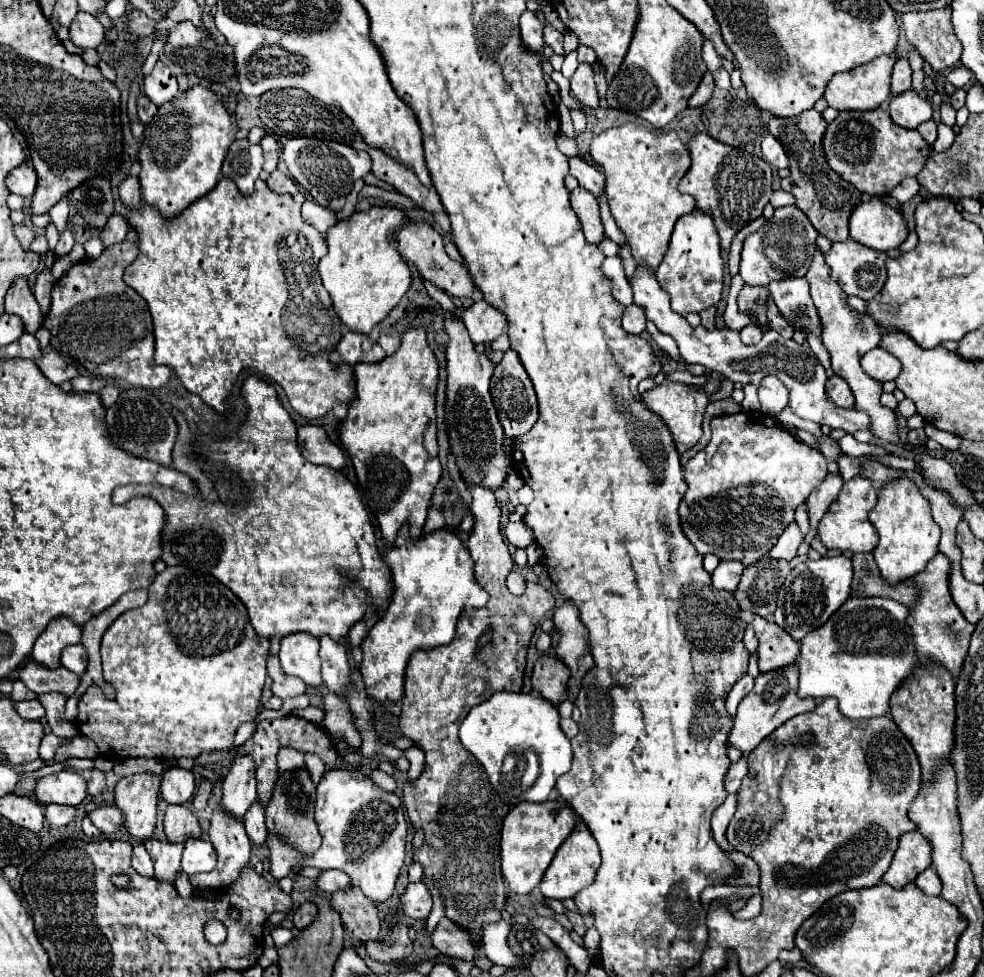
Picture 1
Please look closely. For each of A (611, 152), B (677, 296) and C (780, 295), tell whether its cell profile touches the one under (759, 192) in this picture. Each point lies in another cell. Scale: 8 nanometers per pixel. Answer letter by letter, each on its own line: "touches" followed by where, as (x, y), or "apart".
A: touches (684, 176)
B: touches (714, 225)
C: apart

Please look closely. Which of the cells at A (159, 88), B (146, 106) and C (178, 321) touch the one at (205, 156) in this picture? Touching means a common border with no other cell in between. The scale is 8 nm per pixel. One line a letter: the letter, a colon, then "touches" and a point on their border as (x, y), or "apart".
A: touches (170, 102)
B: touches (153, 117)
C: touches (185, 209)

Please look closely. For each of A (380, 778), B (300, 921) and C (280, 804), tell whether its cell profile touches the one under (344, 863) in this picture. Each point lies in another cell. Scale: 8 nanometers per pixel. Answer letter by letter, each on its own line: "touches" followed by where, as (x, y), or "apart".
A: touches (377, 785)
B: apart
C: touches (317, 828)

